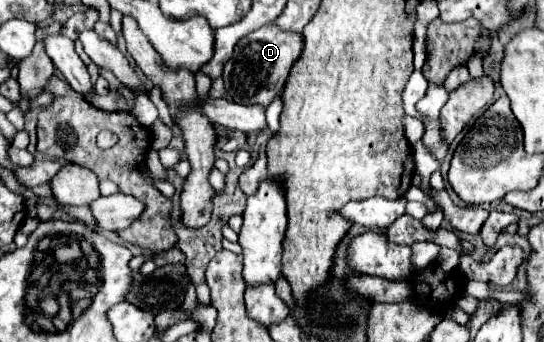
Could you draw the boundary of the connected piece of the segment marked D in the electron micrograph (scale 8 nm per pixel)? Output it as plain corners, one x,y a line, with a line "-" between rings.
267,25
253,31
253,35
245,35
245,39
237,43
223,71
223,81
229,97
237,103
253,103
267,107
273,101
273,97
277,97
283,91
289,69
299,59
301,51
303,37
297,33
285,33
275,25

